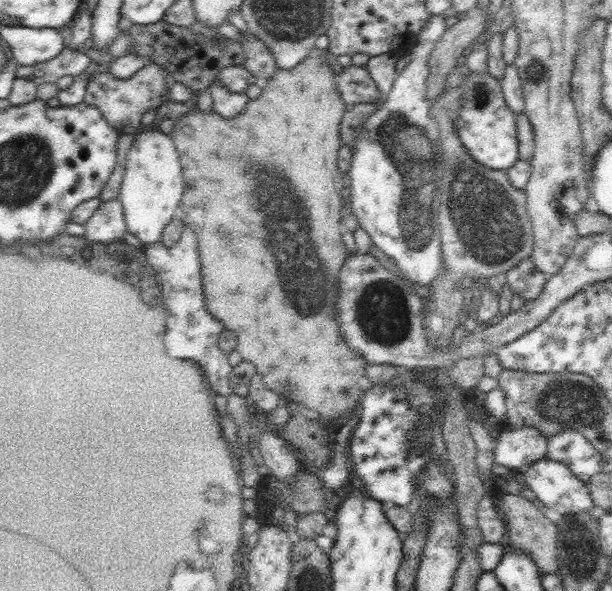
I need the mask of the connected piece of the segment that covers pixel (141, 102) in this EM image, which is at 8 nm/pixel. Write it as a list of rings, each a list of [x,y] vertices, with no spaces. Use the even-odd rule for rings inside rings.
[[[149,62],[128,79],[118,79],[108,71],[96,74],[87,84],[85,99],[86,104],[95,106],[104,115],[110,126],[113,126],[120,135],[132,135],[137,128],[142,126],[142,116],[148,110],[158,109],[163,102],[163,96],[174,84],[169,73],[160,65]]]

